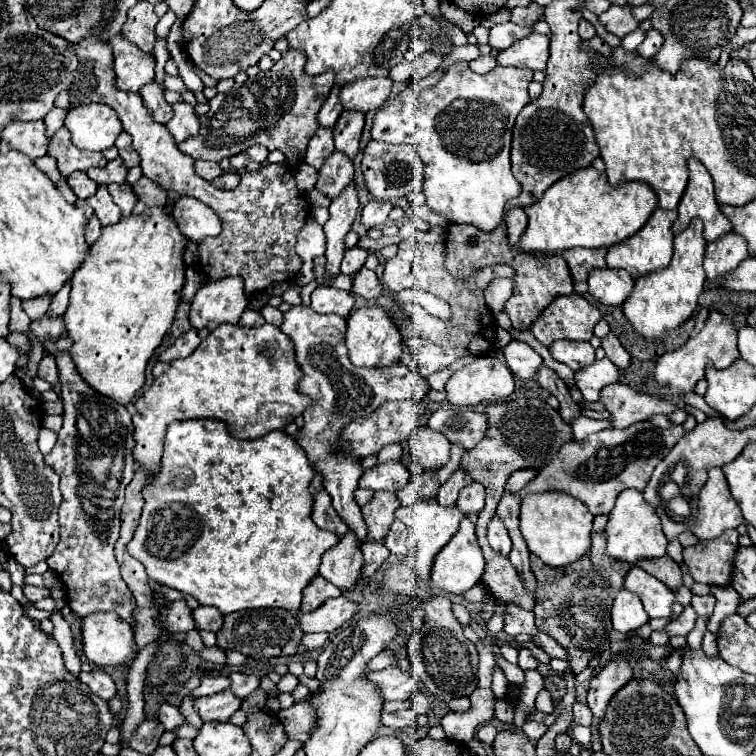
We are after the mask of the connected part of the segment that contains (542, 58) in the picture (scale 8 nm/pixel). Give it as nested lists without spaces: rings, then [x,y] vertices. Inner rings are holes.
[[[530,34],[528,38],[522,38],[514,42],[510,48],[502,50],[498,54],[498,64],[503,67],[530,68],[530,70],[546,70],[548,64],[548,46],[550,38],[542,34]]]

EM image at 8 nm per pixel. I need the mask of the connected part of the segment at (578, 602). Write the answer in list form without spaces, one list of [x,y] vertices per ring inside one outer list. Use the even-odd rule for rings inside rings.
[[[604,532],[592,534],[592,548],[584,558],[566,568],[550,568],[542,564],[536,556],[530,556],[530,566],[536,576],[536,626],[556,638],[558,644],[570,654],[570,668],[574,674],[580,674],[594,656],[606,650],[610,642],[612,622],[610,608],[616,594],[624,588],[624,578],[630,566],[624,562],[612,562],[606,558],[606,538]]]

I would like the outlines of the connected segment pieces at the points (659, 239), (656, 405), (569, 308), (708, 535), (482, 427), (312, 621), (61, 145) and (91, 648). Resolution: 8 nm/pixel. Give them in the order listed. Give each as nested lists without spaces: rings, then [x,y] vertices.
[[[656,208],[654,214],[648,218],[648,222],[628,240],[628,242],[620,242],[620,246],[614,246],[612,250],[608,250],[606,254],[606,262],[608,268],[622,268],[626,272],[630,272],[632,278],[640,278],[644,274],[652,274],[658,270],[664,270],[670,264],[672,258],[672,222],[676,220],[676,210],[668,212],[668,210],[660,210]]]
[[[620,382],[606,386],[600,392],[602,404],[606,404],[606,410],[610,412],[610,424],[612,428],[628,428],[634,422],[648,420],[654,414],[672,414],[676,406],[672,406],[666,400],[652,398],[648,394],[640,394]]]
[[[560,296],[556,304],[548,306],[532,326],[532,334],[544,344],[552,346],[556,340],[590,340],[592,328],[600,320],[600,312],[584,296]]]
[[[722,468],[708,470],[708,482],[698,494],[698,522],[692,532],[700,540],[712,540],[728,528],[736,528],[744,522],[740,506],[730,494]]]
[[[456,406],[438,408],[428,420],[428,426],[436,432],[442,432],[452,444],[460,444],[464,450],[474,448],[488,430],[482,412],[456,410]]]
[[[346,596],[328,598],[320,608],[316,608],[312,612],[298,612],[298,626],[302,628],[304,634],[308,634],[308,632],[334,632],[342,624],[350,622],[352,616],[354,616],[354,612],[356,612],[356,602],[350,602]]]
[[[60,128],[52,142],[48,144],[48,154],[52,158],[56,158],[58,162],[58,170],[62,172],[62,176],[70,176],[76,170],[88,170],[94,166],[104,166],[108,160],[102,156],[102,152],[84,152],[80,148],[76,148],[70,140],[70,134],[66,128]]]
[[[96,612],[82,618],[82,638],[86,658],[100,668],[130,664],[138,654],[134,628],[116,612]]]

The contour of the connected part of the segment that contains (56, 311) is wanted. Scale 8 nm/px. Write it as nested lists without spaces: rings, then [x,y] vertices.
[[[70,282],[64,284],[64,288],[54,296],[50,308],[48,308],[48,314],[52,316],[60,316],[66,312],[66,306],[68,306],[68,294],[70,294]]]

